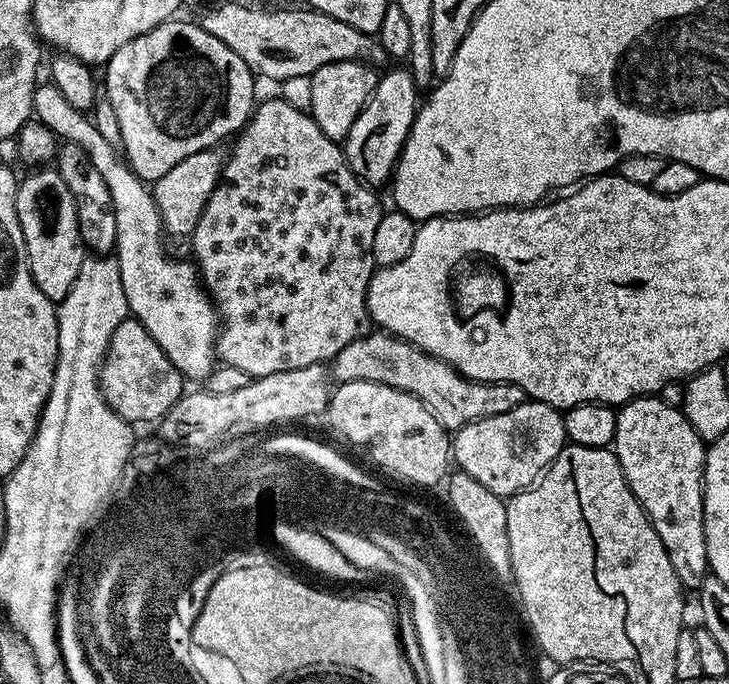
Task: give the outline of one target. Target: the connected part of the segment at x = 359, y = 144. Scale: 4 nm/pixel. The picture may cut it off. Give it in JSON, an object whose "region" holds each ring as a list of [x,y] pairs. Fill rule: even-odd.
{"region":[[[404,66],[392,67],[396,68],[390,69],[385,76],[383,73],[377,79],[376,88],[368,97],[364,109],[358,114],[354,126],[350,126],[350,134],[342,144],[352,172],[369,186],[387,185],[391,181],[418,111],[418,89],[411,71]]]}

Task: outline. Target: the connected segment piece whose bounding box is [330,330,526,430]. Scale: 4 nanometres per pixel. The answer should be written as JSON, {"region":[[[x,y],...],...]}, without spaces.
{"region":[[[383,330],[369,331],[345,346],[331,361],[330,376],[336,384],[378,382],[382,386],[394,386],[394,390],[402,390],[421,400],[445,430],[459,430],[475,420],[506,414],[506,410],[514,410],[514,406],[526,400],[524,391],[518,386],[469,380],[445,360],[434,358],[415,348],[410,341]]]}

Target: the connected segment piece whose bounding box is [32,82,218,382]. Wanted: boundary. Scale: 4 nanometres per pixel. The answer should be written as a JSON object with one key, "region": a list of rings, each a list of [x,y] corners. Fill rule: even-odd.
{"region":[[[45,82],[37,87],[32,111],[35,119],[45,124],[53,136],[78,146],[88,155],[110,190],[114,222],[118,222],[114,255],[118,270],[122,270],[122,290],[126,290],[129,313],[148,331],[150,338],[162,346],[166,358],[170,358],[181,376],[189,381],[207,381],[218,360],[216,305],[201,281],[197,265],[191,259],[175,260],[164,249],[164,223],[160,221],[160,211],[152,197],[151,187],[137,176],[127,159],[115,152],[106,138],[102,138],[92,119],[66,102],[66,94],[62,94],[56,84]]]}

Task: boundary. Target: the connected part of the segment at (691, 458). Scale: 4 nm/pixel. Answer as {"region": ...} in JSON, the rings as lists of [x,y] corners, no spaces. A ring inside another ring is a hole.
{"region":[[[653,394],[619,405],[614,451],[634,498],[638,498],[658,538],[662,538],[662,546],[666,546],[680,587],[699,590],[710,575],[704,529],[705,441],[680,408]]]}

